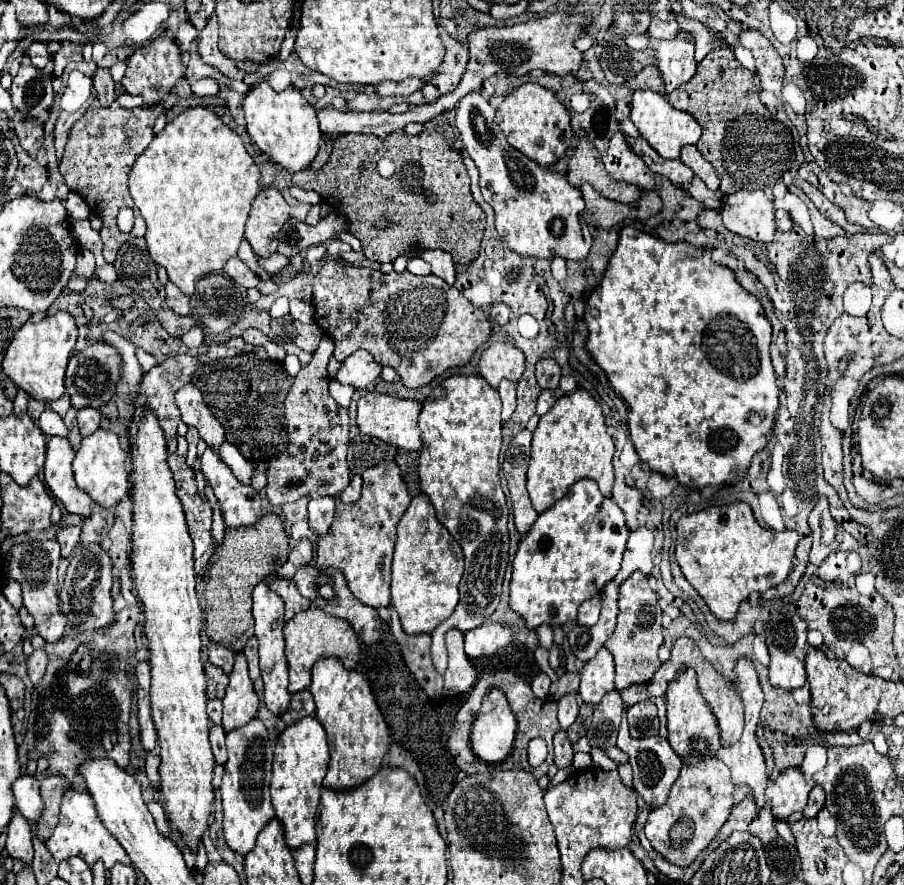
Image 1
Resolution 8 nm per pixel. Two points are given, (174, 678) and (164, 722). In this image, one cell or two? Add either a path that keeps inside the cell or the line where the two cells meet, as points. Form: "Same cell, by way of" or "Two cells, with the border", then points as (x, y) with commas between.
Same cell, by way of (167, 700)

